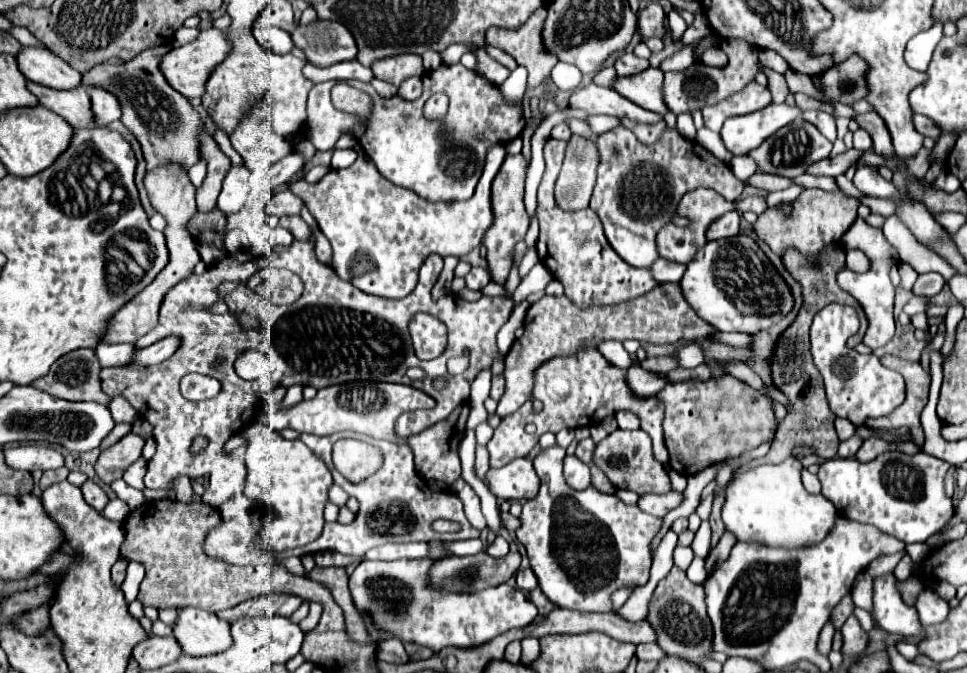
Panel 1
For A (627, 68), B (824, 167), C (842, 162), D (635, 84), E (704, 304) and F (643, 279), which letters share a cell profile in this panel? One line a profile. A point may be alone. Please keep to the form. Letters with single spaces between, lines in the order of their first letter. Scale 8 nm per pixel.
A
B C
D
E
F

